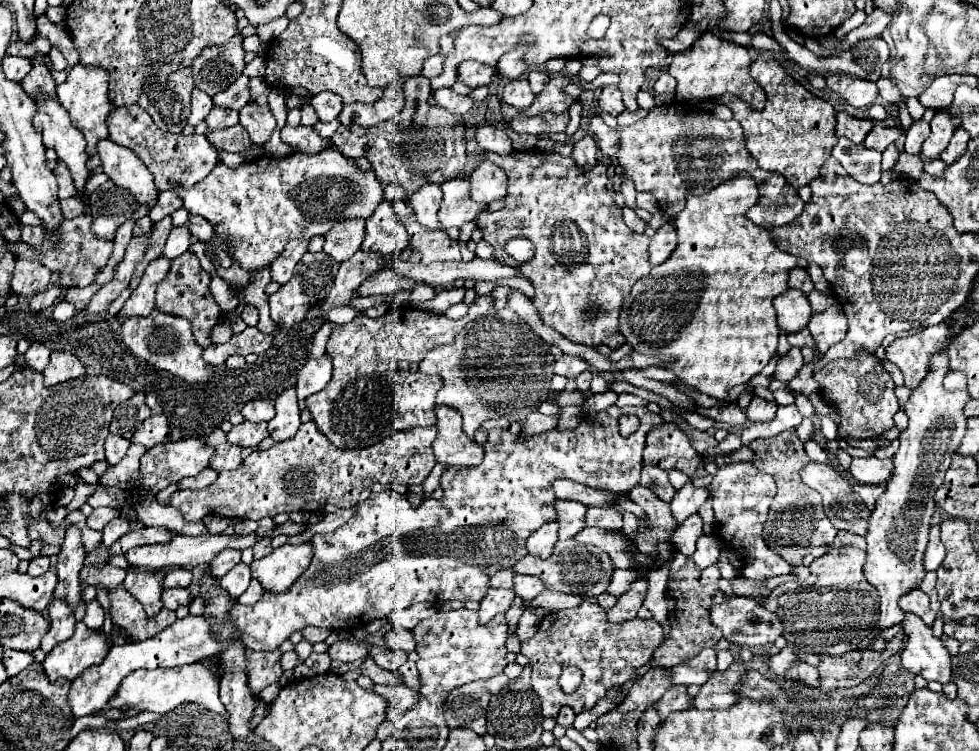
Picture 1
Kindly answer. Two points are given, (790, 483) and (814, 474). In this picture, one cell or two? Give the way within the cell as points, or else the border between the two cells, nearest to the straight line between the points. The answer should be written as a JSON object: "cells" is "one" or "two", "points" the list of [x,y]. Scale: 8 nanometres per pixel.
{"cells":"two","points":[[809,460],[800,471],[802,481],[821,495],[821,504],[823,504],[824,511],[837,530]]}

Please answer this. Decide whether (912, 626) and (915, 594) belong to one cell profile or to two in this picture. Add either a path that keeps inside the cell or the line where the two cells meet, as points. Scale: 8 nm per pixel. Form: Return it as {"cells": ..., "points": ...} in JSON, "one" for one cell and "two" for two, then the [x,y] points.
{"cells":"two","points":[[905,612],[915,613],[918,617],[920,617],[922,621],[924,621],[926,625],[928,625],[928,627],[931,627]]}

